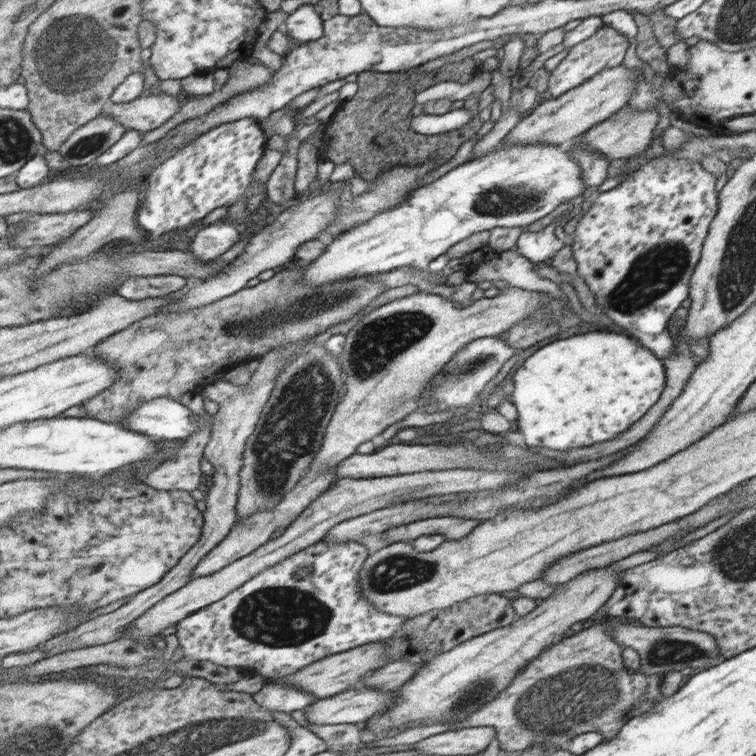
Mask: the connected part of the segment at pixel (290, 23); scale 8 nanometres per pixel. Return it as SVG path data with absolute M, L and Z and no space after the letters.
M300 5L285 22L287 34L300 42L310 42L321 38L321 19L313 5Z

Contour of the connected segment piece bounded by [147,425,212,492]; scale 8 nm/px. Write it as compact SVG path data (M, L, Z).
M208 425L199 429L193 437L185 440L179 448L177 457L167 459L147 475L147 484L157 490L201 489L201 456L212 438L212 429Z

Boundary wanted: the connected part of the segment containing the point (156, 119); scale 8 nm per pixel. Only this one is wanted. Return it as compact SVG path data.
M167 93L148 94L136 100L111 104L103 113L115 117L129 130L151 132L161 128L179 112L179 98Z

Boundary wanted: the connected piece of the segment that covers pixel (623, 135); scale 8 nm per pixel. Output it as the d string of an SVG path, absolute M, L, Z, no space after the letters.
M625 106L605 119L604 122L585 131L580 142L588 150L594 150L594 152L606 156L607 161L617 160L617 158L631 158L648 148L657 120L658 115L655 108L645 109L645 111L631 111Z

